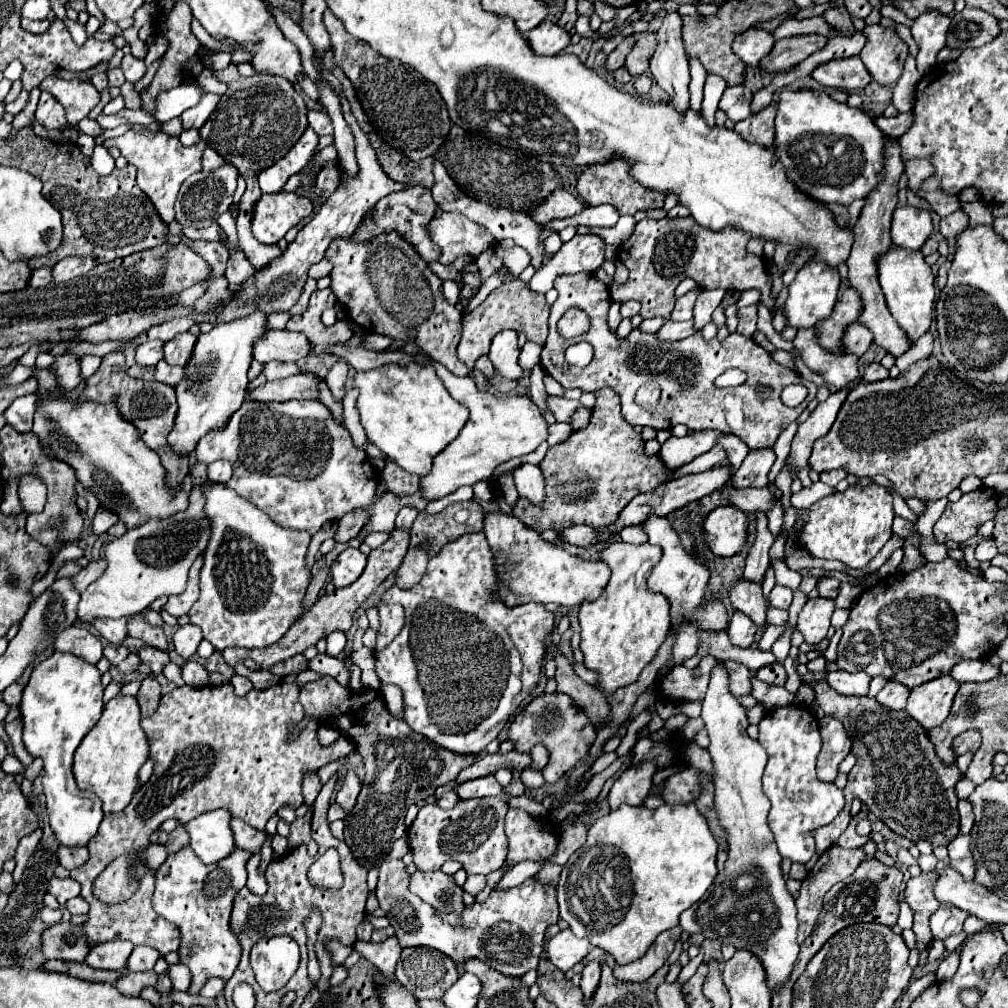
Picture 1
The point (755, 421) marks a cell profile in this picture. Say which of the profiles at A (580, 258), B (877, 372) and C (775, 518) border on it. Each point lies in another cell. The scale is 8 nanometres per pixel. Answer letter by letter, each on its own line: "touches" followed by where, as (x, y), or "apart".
A: touches (570, 274)
B: apart
C: apart

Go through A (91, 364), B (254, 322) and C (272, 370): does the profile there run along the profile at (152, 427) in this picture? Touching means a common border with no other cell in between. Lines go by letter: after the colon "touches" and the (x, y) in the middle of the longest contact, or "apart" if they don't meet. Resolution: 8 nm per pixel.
A: touches (96, 370)
B: touches (172, 427)
C: apart

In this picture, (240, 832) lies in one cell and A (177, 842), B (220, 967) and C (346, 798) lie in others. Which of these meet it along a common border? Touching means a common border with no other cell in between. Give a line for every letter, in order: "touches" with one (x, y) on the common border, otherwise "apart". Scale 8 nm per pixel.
A: apart
B: touches (244, 849)
C: apart

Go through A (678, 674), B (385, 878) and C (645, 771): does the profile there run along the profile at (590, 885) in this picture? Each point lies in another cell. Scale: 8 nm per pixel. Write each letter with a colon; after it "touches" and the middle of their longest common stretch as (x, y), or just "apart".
A: apart
B: touches (557, 902)
C: touches (628, 803)

